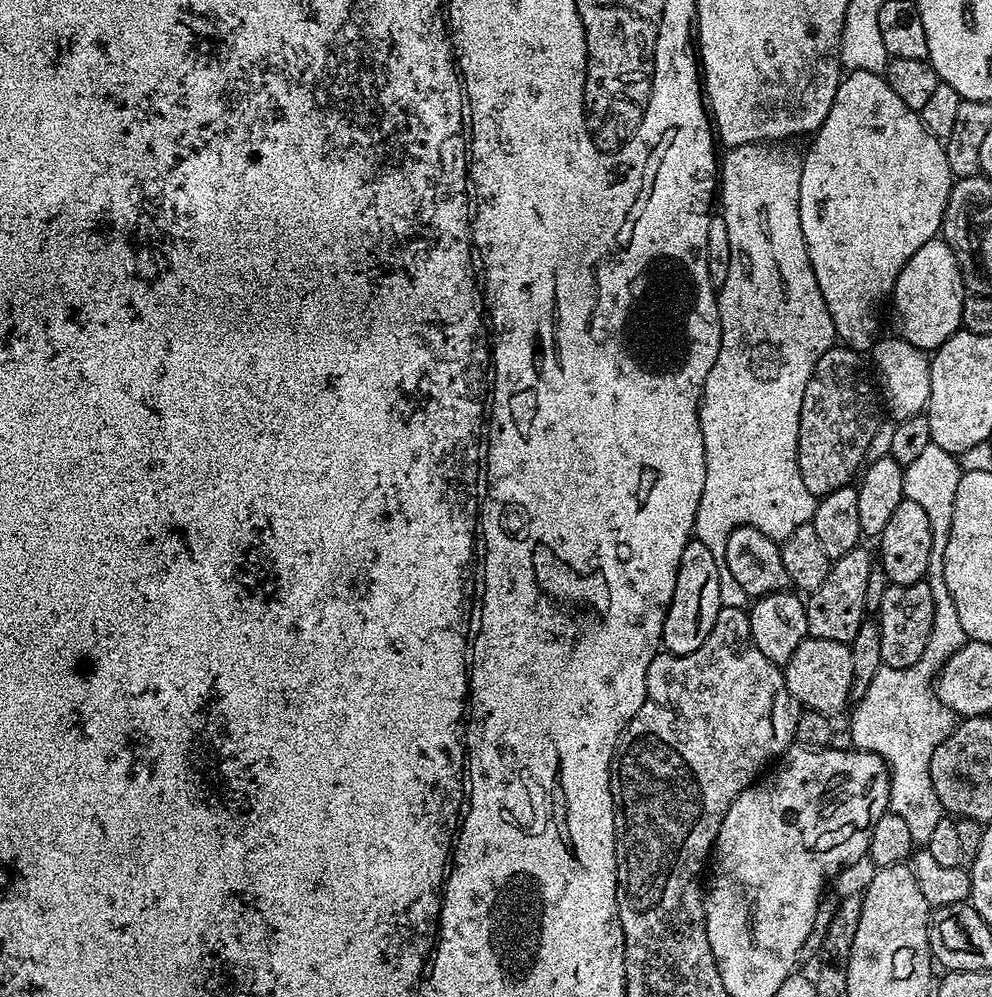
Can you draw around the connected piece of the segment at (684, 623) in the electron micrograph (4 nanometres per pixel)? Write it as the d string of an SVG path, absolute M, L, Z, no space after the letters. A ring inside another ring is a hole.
M691 539L682 550L682 562L678 566L678 578L674 582L674 598L668 607L664 619L663 647L673 656L685 656L702 642L714 630L714 622L721 610L720 595L718 594L718 566L712 552L702 546L698 539Z

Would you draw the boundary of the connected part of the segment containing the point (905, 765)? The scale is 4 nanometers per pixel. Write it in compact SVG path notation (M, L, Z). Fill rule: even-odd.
M930 443L926 450L922 450L922 454L918 454L918 458L914 458L914 462L903 465L904 499L918 502L926 518L930 518L932 549L926 582L934 598L934 626L920 661L909 668L881 666L878 674L874 674L874 682L870 682L866 694L859 697L857 704L860 705L851 709L851 747L878 754L888 764L892 778L888 799L891 811L896 812L898 818L903 818L906 826L910 826L910 838L916 846L928 845L930 834L934 834L934 826L945 819L944 807L938 802L938 794L934 794L930 760L934 758L934 750L958 723L956 713L936 697L934 681L940 675L940 667L969 641L966 630L962 630L962 621L958 619L954 598L950 598L950 590L946 590L944 573L944 555L954 514L954 498L962 475L962 467L956 460L959 459L953 453Z

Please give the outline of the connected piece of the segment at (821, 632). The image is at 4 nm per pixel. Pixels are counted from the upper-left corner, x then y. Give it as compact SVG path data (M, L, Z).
M864 546L852 548L846 555L835 557L829 567L826 582L818 586L807 597L808 636L813 640L829 640L839 644L849 645L858 634L858 626L864 623L866 611L867 576L874 567L874 556L864 549Z

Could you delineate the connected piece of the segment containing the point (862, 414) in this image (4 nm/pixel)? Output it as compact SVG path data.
M833 346L818 358L818 366L814 366L814 374L810 382L806 382L806 394L802 398L796 459L802 482L806 482L810 494L823 498L834 490L849 487L857 479L880 428L876 400L878 404L877 393L876 396L872 393L860 373L860 356L854 349Z

